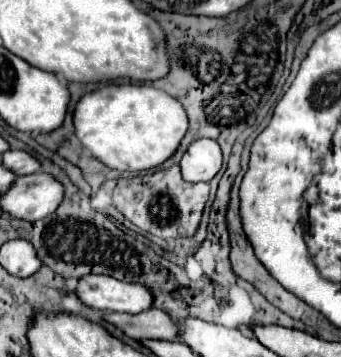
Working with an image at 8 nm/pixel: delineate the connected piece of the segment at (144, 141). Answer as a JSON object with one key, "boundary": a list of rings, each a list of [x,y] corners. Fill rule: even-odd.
{"boundary":[[[109,84],[85,94],[75,108],[75,136],[97,160],[119,172],[153,170],[165,164],[187,134],[183,106],[163,90],[139,84]]]}

